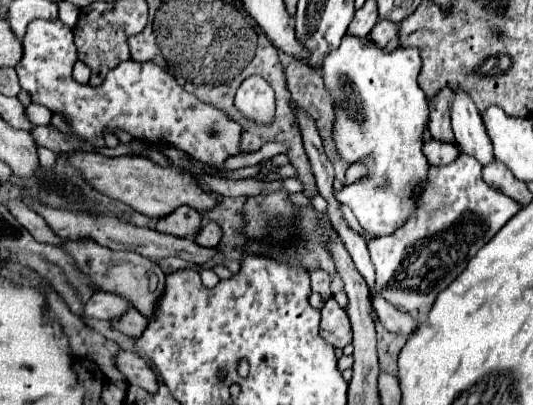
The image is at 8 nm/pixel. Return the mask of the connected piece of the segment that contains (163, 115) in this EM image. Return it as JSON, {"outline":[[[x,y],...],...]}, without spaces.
{"outline":[[[35,19],[29,23],[27,35],[23,39],[23,59],[19,61],[21,71],[17,65],[21,89],[25,89],[31,95],[33,103],[47,107],[55,115],[61,115],[65,119],[67,127],[71,127],[71,131],[77,137],[95,141],[95,139],[103,139],[105,131],[115,133],[117,129],[121,129],[121,131],[131,133],[137,139],[145,139],[149,143],[161,143],[161,145],[169,143],[169,145],[193,155],[195,159],[207,163],[213,169],[217,169],[229,155],[239,153],[239,131],[241,131],[239,125],[235,125],[235,121],[231,121],[223,111],[215,109],[213,105],[201,103],[195,95],[187,93],[159,65],[155,65],[151,61],[137,63],[133,59],[127,59],[121,65],[117,65],[115,69],[111,69],[99,87],[93,87],[89,83],[81,85],[73,79],[72,71],[75,61],[77,61],[77,49],[75,49],[73,31],[69,27],[65,27],[61,21],[45,21],[45,19]]]}

